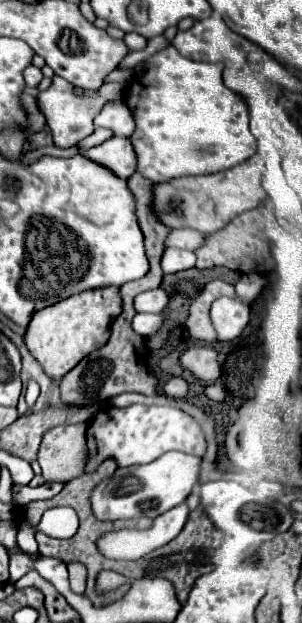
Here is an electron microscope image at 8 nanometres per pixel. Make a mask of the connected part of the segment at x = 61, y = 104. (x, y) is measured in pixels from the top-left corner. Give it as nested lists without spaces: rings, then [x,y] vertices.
[[[56,75],[52,81],[52,87],[48,91],[40,93],[38,105],[40,105],[42,113],[46,113],[46,123],[52,131],[54,145],[68,149],[68,147],[74,147],[84,137],[94,133],[94,123],[92,123],[94,115],[102,109],[104,103],[116,101],[116,99],[122,99],[122,85],[120,83],[104,83],[98,91],[98,97],[76,97],[74,87]]]

